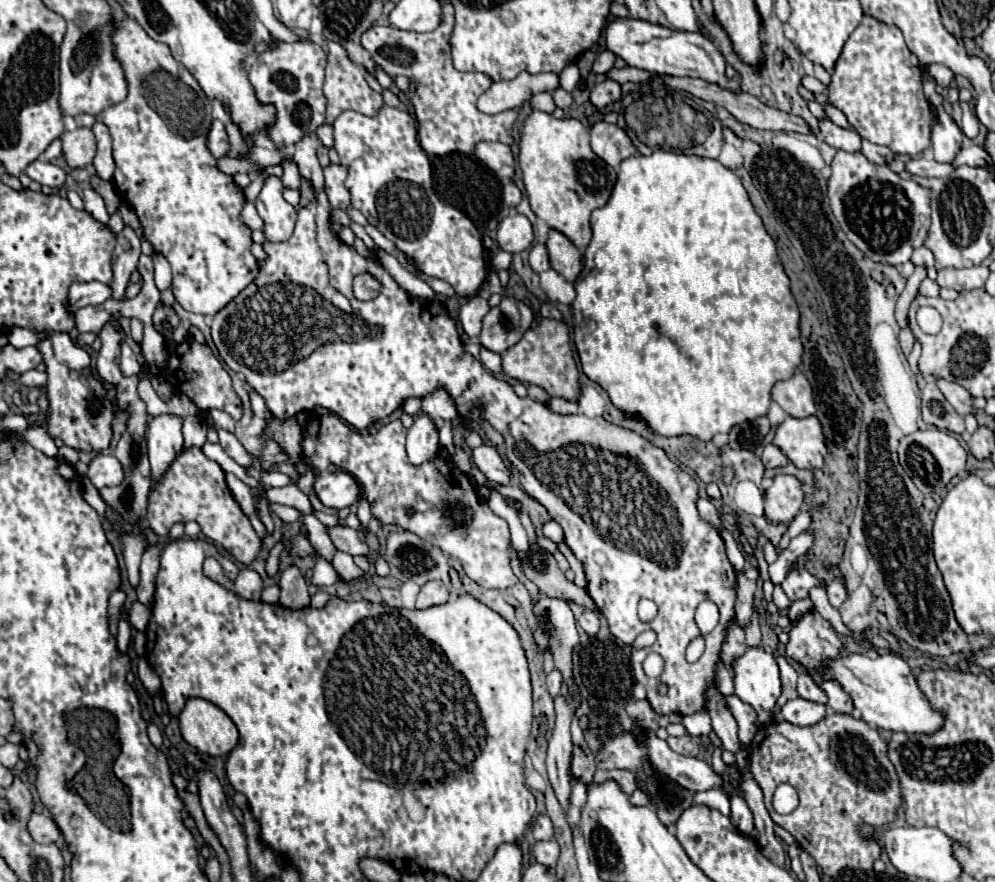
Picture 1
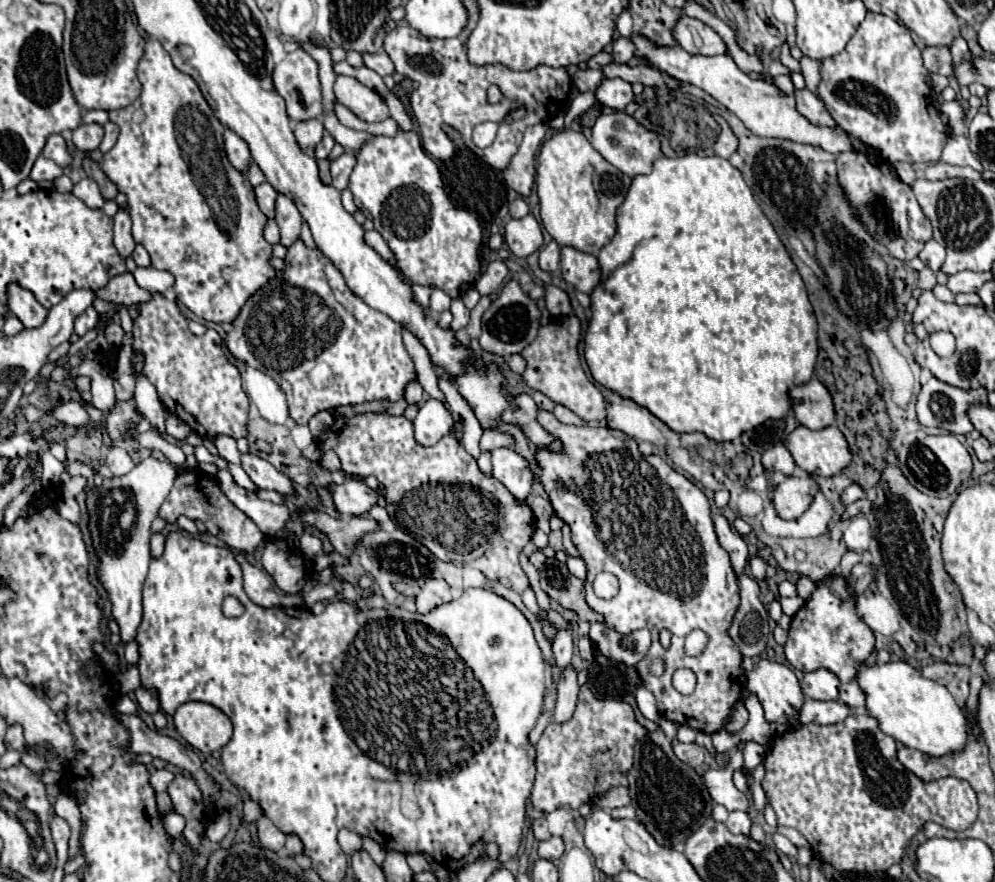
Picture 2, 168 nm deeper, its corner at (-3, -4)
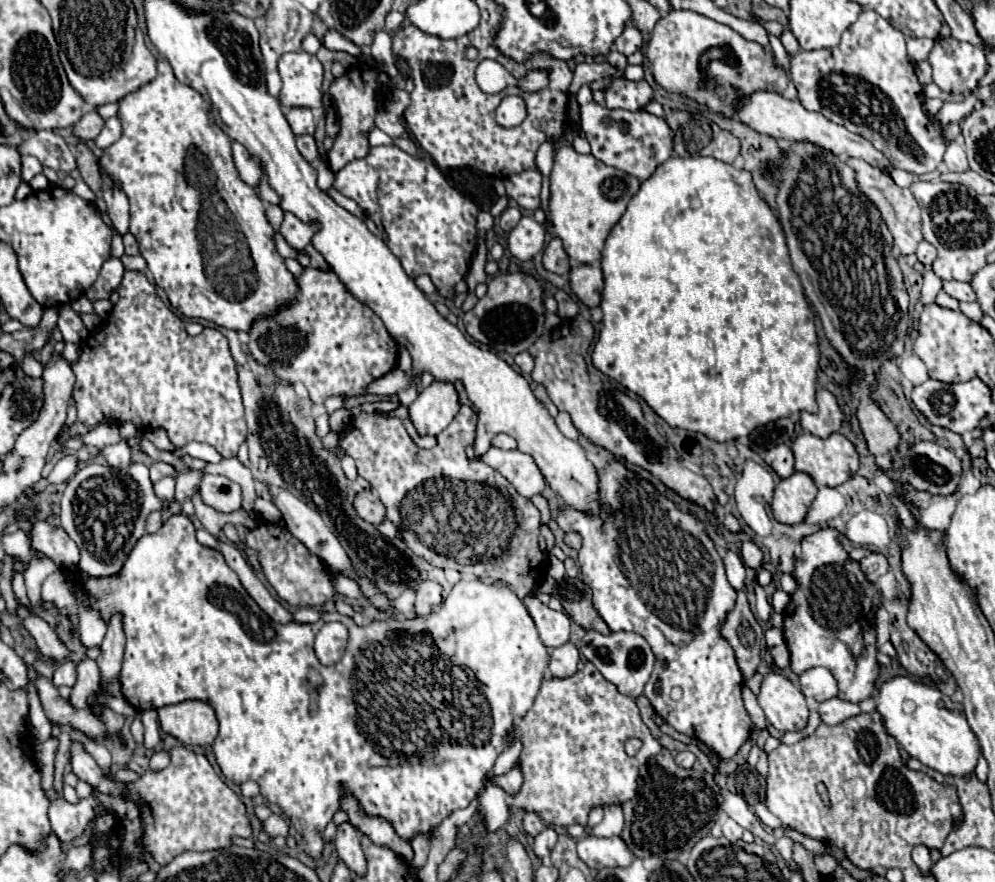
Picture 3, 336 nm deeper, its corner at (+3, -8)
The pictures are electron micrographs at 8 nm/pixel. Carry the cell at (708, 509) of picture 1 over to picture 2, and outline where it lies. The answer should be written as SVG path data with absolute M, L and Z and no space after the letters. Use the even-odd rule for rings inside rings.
M722 515L714 517L714 525L716 525L716 535L720 539L720 545L730 555L732 569L736 571L736 575L742 575L748 565L748 547L744 543L744 539L732 529L732 525Z

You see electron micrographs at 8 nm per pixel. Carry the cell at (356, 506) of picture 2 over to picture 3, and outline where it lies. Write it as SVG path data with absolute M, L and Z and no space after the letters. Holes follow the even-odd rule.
M362 491L354 497L354 511L358 511L358 517L378 525L384 521L384 505L378 499L378 495L374 495L372 491Z

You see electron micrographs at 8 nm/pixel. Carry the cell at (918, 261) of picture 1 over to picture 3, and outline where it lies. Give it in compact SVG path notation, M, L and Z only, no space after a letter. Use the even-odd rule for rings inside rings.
M922 241L922 243L918 245L918 249L916 249L916 257L918 257L918 261L920 261L922 265L930 267L932 261L936 259L936 249L934 249L928 241Z

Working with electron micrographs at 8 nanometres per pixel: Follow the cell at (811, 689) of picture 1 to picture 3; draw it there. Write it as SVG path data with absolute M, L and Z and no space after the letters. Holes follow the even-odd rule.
M814 667L800 675L800 691L806 699L814 699L818 703L828 701L838 695L836 679L826 667Z

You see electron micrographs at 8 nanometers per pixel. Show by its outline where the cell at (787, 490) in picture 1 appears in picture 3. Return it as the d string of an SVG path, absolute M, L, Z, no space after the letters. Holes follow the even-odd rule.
M792 473L790 477L782 479L774 489L774 499L770 505L774 519L788 525L802 523L814 497L816 487L812 479L806 473Z

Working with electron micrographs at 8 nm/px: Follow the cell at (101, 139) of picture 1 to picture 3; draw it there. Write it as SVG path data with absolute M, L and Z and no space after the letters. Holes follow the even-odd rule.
M110 117L110 119L104 123L100 135L96 137L96 145L98 145L100 149L106 149L106 147L110 147L114 141L118 141L120 135L122 135L122 129L120 129L118 117Z

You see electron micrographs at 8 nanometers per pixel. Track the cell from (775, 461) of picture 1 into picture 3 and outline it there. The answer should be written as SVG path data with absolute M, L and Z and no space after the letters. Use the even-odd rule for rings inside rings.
M776 445L768 449L764 455L764 461L768 467L774 469L778 477L790 477L794 473L794 457L792 457L790 447L786 445Z

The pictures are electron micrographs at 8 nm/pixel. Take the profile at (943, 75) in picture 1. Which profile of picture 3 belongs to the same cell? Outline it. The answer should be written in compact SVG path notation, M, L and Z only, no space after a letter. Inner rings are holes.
M908 37L906 43L908 43L908 55L910 55L910 59L914 63L926 61L930 51L934 49L934 41L932 39L912 39L912 37Z

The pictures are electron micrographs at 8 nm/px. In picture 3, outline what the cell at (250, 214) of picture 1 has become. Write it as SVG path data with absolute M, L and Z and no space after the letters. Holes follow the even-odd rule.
M280 233L274 235L274 241L276 241L276 251L278 251L282 257L296 257L296 249L292 249L292 247L284 241L284 237L282 237Z

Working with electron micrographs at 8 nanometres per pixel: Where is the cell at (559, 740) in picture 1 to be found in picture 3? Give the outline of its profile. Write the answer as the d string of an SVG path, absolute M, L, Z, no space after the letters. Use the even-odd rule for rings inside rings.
M566 643L566 645L550 651L548 669L550 669L552 677L566 679L566 677L574 675L574 671L578 671L578 659L580 659L578 649L572 643Z

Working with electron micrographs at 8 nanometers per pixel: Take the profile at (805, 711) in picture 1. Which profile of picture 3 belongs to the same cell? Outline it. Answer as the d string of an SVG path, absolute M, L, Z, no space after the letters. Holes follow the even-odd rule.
M834 697L834 699L828 699L828 701L820 703L816 707L816 711L818 711L822 723L826 723L826 725L838 725L838 723L842 723L842 721L858 715L860 707L854 705L854 703L848 703L848 701L842 701L842 699Z

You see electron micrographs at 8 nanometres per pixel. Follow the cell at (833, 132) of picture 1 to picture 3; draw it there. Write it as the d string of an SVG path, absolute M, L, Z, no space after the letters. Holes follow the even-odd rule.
M670 11L656 23L650 35L646 63L656 83L660 83L664 89L704 103L714 113L724 117L734 115L736 93L748 95L768 89L780 93L786 99L798 101L794 83L790 83L784 69L774 65L772 55L764 53L762 45L746 41L730 27L694 11Z

